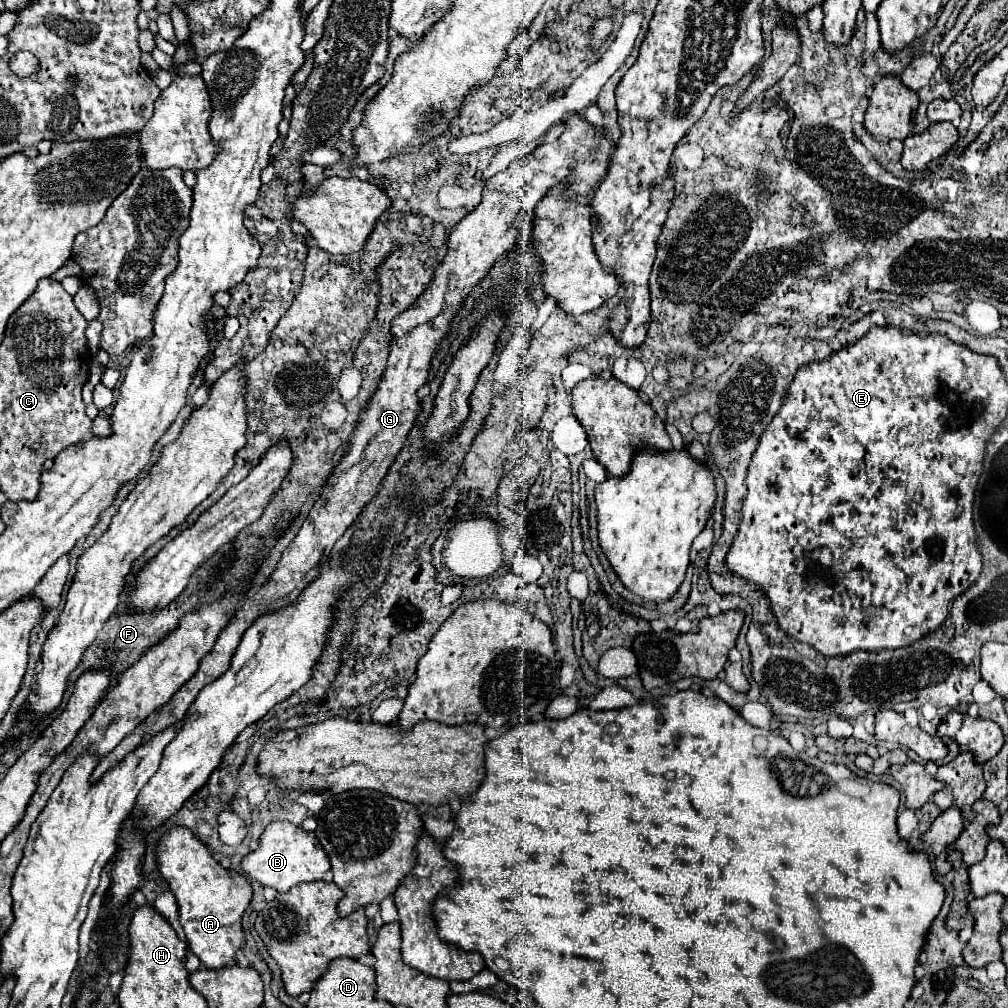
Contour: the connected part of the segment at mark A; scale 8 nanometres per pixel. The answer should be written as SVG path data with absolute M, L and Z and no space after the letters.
M174 827L162 837L158 845L158 867L178 901L180 923L188 947L208 969L222 969L232 965L236 951L240 951L246 943L242 915L252 901L250 881L236 871L224 869L212 857L208 847L198 841L186 827Z

